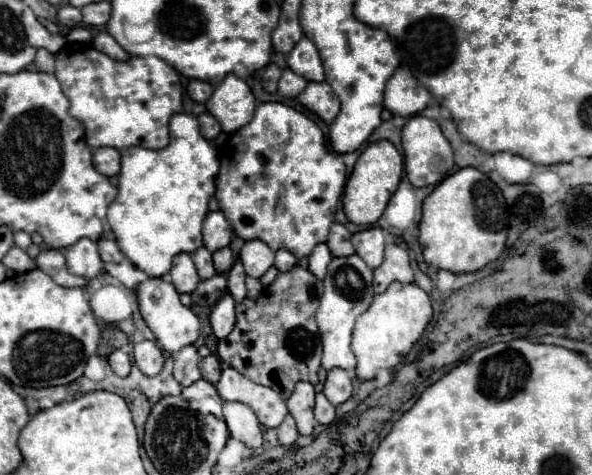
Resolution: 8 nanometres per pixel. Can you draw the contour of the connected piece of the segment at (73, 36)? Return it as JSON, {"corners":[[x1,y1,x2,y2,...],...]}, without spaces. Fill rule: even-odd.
{"corners":[[78,27,73,28,66,36,68,43,90,43,92,35,89,29]]}

